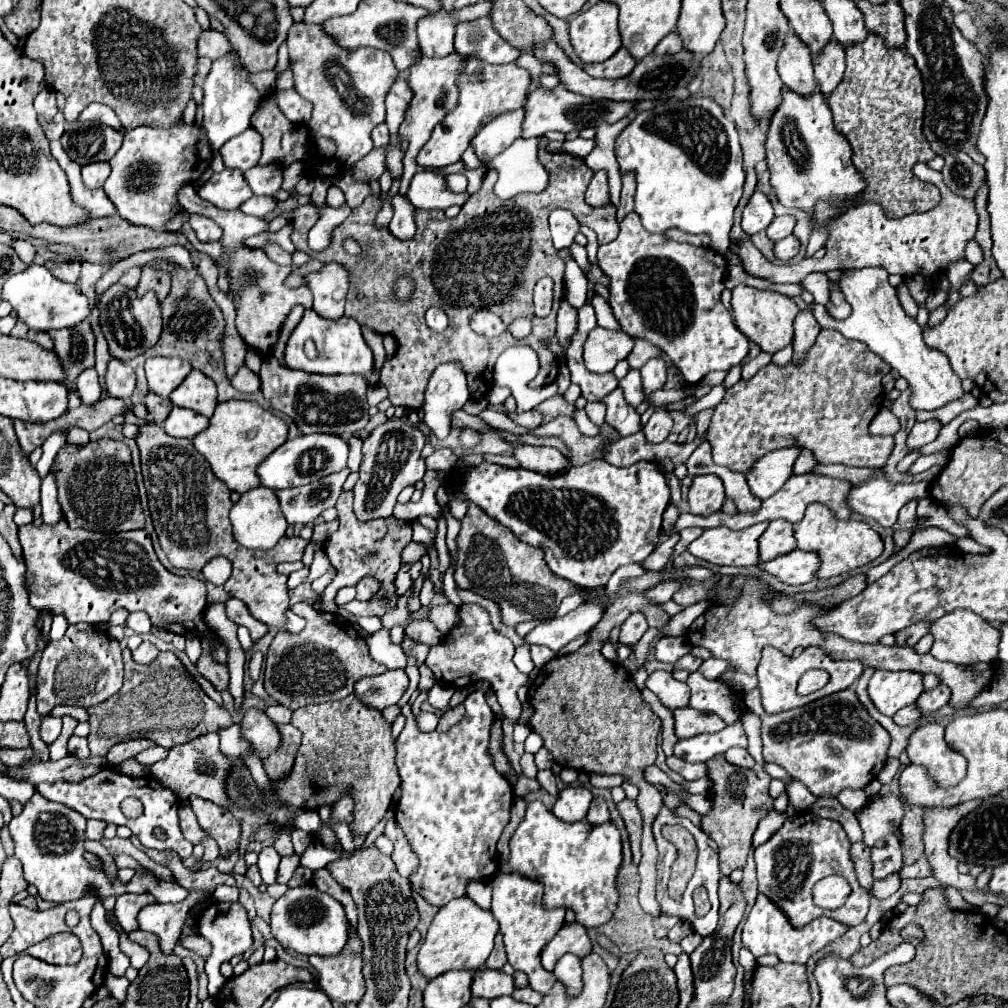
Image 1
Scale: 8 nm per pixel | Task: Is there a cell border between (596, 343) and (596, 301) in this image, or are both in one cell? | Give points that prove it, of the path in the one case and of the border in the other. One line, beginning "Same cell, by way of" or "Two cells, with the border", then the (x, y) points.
Two cells, with the border (597, 326), (605, 327), (609, 330), (620, 330)

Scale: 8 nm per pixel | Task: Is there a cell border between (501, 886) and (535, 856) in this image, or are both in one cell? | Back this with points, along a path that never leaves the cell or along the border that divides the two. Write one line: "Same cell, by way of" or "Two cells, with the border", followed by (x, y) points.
Two cells, with the border (499, 874), (514, 872), (524, 875), (528, 879), (539, 881), (544, 886), (543, 901), (541, 902), (544, 909), (554, 910), (562, 908), (565, 910)

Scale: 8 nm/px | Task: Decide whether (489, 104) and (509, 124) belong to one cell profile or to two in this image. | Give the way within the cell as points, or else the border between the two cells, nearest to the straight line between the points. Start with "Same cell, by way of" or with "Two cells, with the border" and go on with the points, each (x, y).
Two cells, with the border (471, 145), (472, 139), (488, 123), (490, 123), (490, 121), (496, 120), (496, 117), (503, 116), (504, 113), (516, 112), (518, 109), (522, 108)

